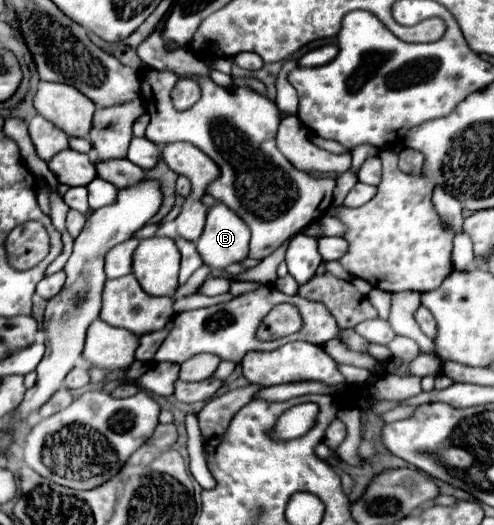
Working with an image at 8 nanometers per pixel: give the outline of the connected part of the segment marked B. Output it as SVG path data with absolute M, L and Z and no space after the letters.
M224 203L208 209L206 227L196 243L198 253L212 269L224 269L248 257L248 225Z

